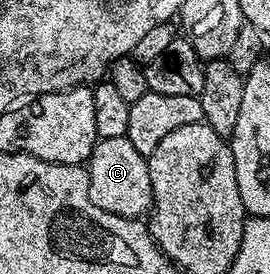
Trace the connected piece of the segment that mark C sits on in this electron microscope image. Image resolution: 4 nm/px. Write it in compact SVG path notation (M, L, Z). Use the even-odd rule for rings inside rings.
M127 136L117 139L98 138L86 171L89 175L89 199L93 199L101 211L109 211L118 217L139 219L150 210L153 183L149 183L147 158L141 155L141 151L137 151L137 147L133 147L133 143L129 143Z

